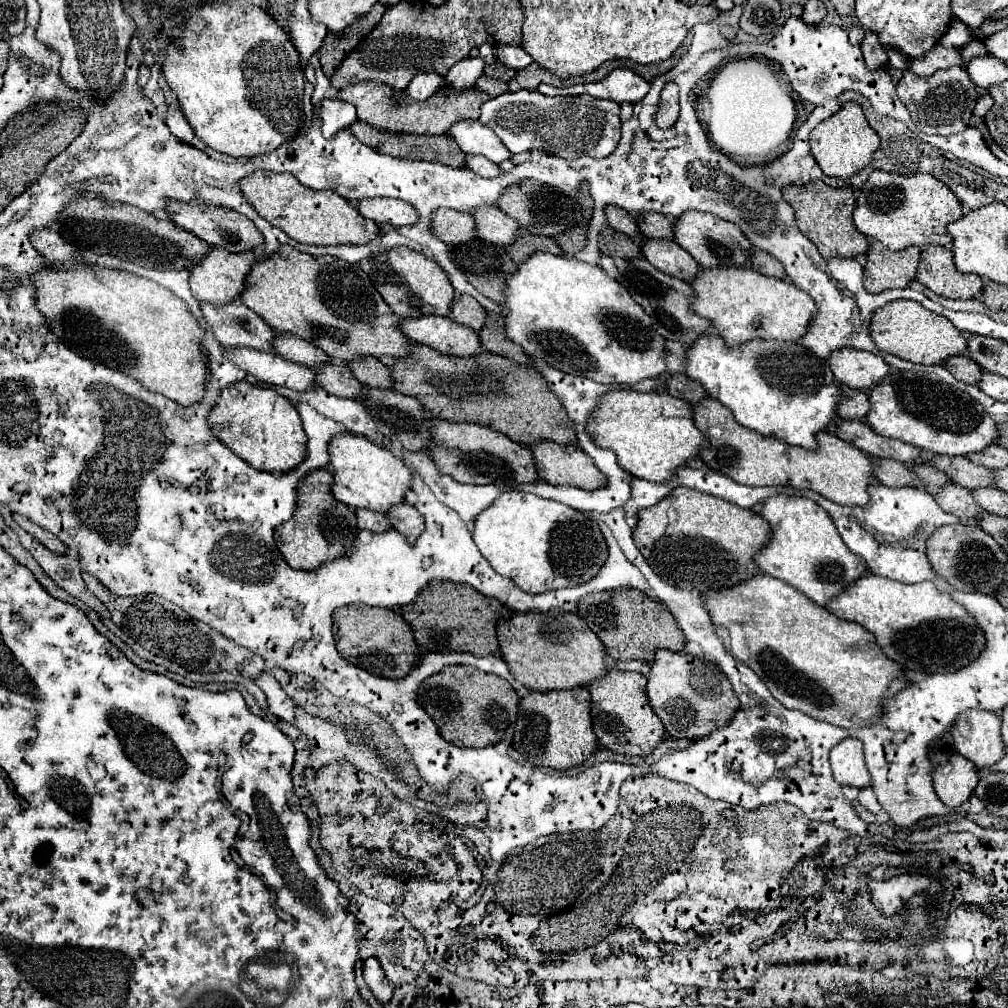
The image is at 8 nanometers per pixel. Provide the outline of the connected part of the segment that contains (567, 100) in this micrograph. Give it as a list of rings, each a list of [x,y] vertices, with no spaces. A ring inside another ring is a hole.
[[[537,90],[505,92],[487,100],[481,106],[479,122],[489,126],[501,142],[515,154],[529,150],[543,150],[561,158],[605,158],[621,138],[619,104],[613,100],[599,100],[593,96],[543,96]]]

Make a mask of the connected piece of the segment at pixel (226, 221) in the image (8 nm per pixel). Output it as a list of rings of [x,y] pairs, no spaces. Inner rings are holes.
[[[169,202],[167,214],[177,226],[193,232],[195,236],[199,236],[201,240],[205,240],[215,248],[225,248],[229,252],[247,252],[247,250],[263,250],[265,246],[263,234],[255,228],[255,224],[245,216],[237,216],[237,212],[229,212],[227,208],[197,208],[193,204]]]

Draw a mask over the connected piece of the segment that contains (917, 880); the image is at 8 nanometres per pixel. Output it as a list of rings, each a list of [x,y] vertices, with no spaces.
[[[901,874],[893,876],[889,880],[869,880],[869,890],[873,894],[873,904],[877,910],[885,916],[895,916],[901,912],[905,902],[917,894],[917,892],[927,892],[927,894],[937,894],[939,892],[939,882],[921,876],[921,874]]]

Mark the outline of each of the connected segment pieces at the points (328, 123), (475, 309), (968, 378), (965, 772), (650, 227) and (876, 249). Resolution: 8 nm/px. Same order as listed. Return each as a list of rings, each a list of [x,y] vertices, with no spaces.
[[[323,100],[319,104],[319,118],[321,118],[321,130],[323,136],[329,140],[333,138],[339,130],[347,130],[353,122],[357,122],[357,114],[353,104],[341,102],[341,100]]]
[[[457,296],[455,304],[451,308],[451,318],[463,326],[473,328],[475,332],[479,332],[485,326],[485,318],[487,312],[483,310],[483,306],[473,298],[473,296]]]
[[[951,356],[947,362],[945,362],[945,368],[961,382],[965,384],[977,384],[983,376],[983,370],[979,368],[977,362],[973,362],[969,356]]]
[[[953,754],[933,772],[935,792],[939,800],[949,808],[961,806],[973,794],[977,782],[979,782],[977,768],[959,754]]]
[[[647,212],[645,220],[639,222],[639,230],[647,238],[663,238],[663,240],[673,238],[673,224],[665,216],[661,216],[657,212]]]
[[[871,242],[865,264],[865,288],[871,294],[881,294],[893,288],[907,288],[915,280],[921,260],[919,248],[891,252],[879,242]]]

